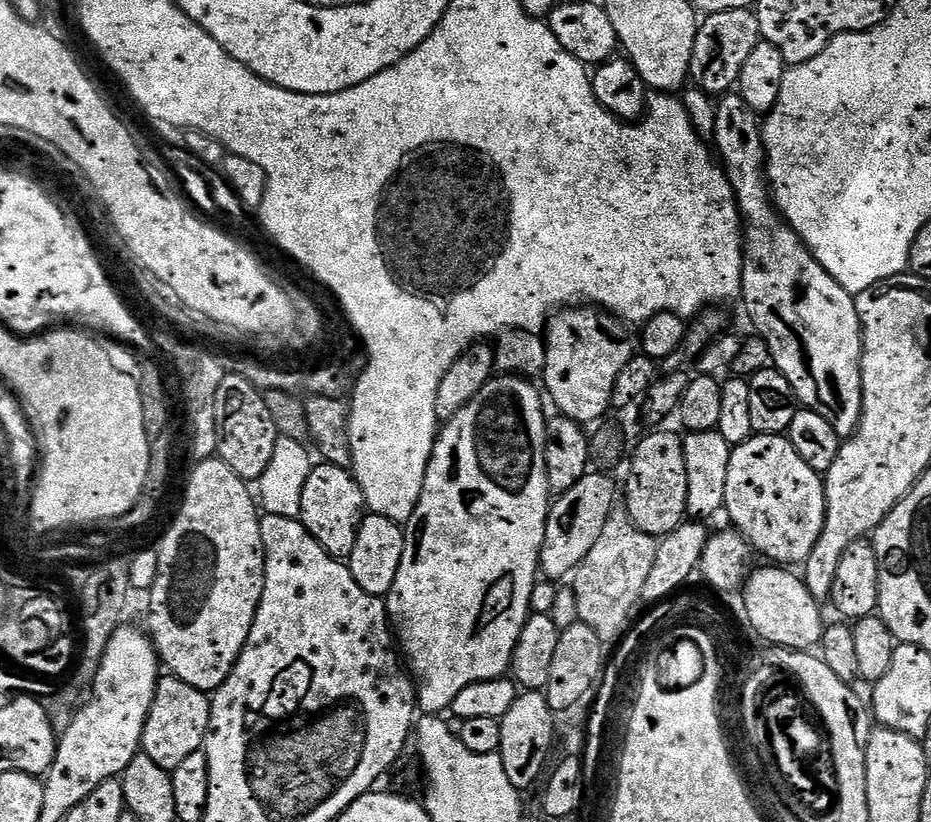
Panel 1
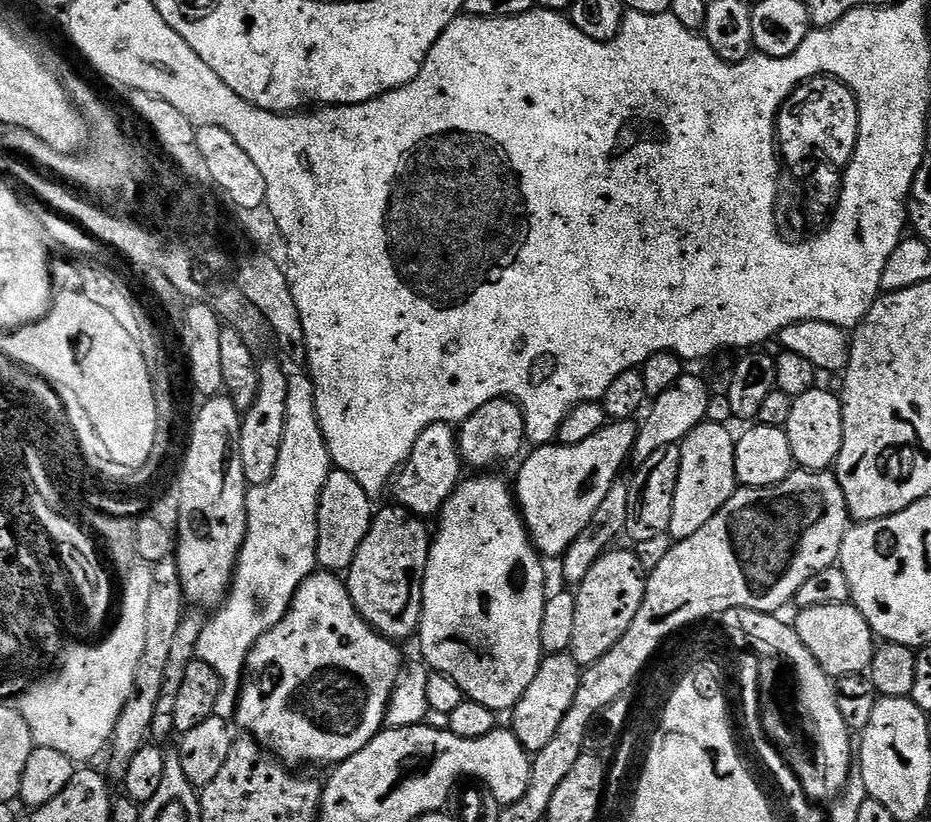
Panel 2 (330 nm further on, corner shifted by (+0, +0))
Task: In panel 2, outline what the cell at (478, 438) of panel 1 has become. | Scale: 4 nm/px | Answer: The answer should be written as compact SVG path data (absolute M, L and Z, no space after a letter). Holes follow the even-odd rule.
M476 474L473 475L476 476L473 480L461 479L456 491L452 493L450 499L444 503L443 508L438 513L440 525L437 526L436 532L434 528L434 539L428 550L428 565L424 575L424 609L420 615L418 641L420 640L420 652L424 655L422 657L423 663L432 672L441 672L454 678L454 682L458 682L458 686L464 691L467 699L482 702L482 706L486 706L492 712L503 714L504 711L507 713L515 708L516 703L522 698L522 694L526 694L530 682L534 682L534 674L538 674L538 666L542 659L540 647L542 610L546 599L546 591L544 592L545 561L537 552L536 545L532 543L532 537L528 535L528 527L524 524L524 517L520 515L513 485L509 481L507 484L500 476L492 475L496 474Z

